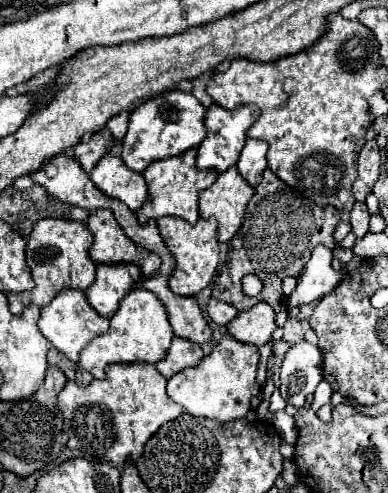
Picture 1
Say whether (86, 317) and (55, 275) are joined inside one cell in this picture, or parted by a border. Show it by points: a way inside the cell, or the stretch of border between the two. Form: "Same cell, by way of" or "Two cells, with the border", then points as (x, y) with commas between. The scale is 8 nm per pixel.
Two cells, with the border (41, 307), (47, 306), (56, 297), (56, 294), (59, 294), (61, 291), (69, 289), (84, 291)

